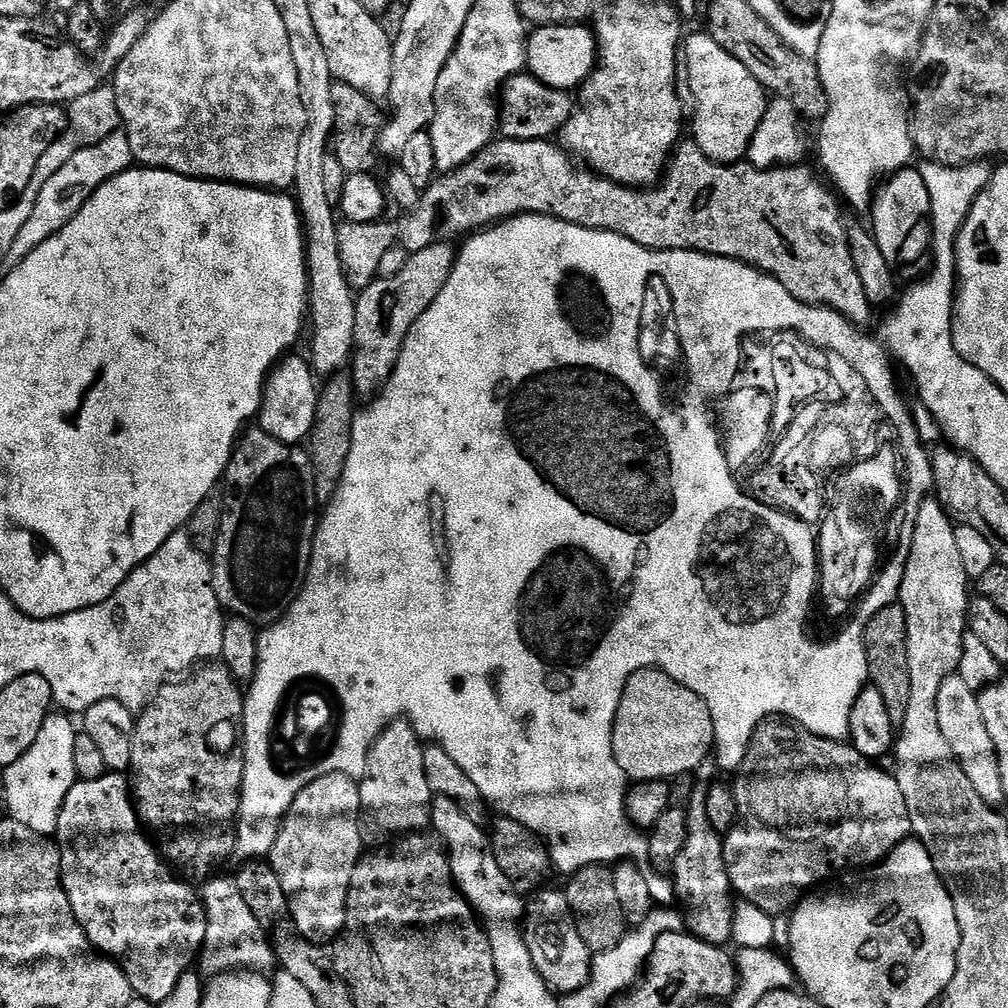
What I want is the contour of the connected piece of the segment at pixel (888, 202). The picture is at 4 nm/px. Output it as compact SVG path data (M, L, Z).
M912 166L903 168L895 176L889 177L877 191L870 209L870 217L872 216L872 224L870 223L870 231L876 237L878 246L882 250L886 262L890 262L892 271L897 277L903 278L905 281L916 282L921 279L931 269L934 260L929 255L932 246L932 225L929 223L932 214L932 203L930 202L930 190L928 183L922 178L922 174Z

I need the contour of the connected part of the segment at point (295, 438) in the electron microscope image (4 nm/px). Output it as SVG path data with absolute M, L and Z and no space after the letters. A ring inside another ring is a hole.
M289 354L268 374L264 383L264 397L258 413L258 427L266 434L278 438L283 444L299 445L307 441L312 434L314 414L316 413L316 398L318 395L318 380L312 371L312 365L297 354Z

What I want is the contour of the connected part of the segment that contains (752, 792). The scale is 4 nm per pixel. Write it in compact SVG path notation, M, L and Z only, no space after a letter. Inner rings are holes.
M769 718L756 728L756 733L748 747L746 758L742 762L740 771L735 773L734 780L736 780L736 784L731 785L731 790L738 802L738 818L734 827L723 837L726 870L732 883L733 893L741 901L753 903L754 906L758 906L758 909L768 912L773 918L780 918L783 912L784 915L791 913L792 909L804 899L809 890L823 885L820 884L823 880L828 880L831 876L836 876L839 872L846 871L847 868L864 870L869 866L879 864L903 840L907 840L912 836L910 810L906 810L906 798L902 798L902 786L898 786L895 775L891 771L883 772L880 766L877 766L873 761L867 760L862 754L858 754L858 750L852 747L851 743L822 738L810 730L801 728L799 724L789 722L784 718Z

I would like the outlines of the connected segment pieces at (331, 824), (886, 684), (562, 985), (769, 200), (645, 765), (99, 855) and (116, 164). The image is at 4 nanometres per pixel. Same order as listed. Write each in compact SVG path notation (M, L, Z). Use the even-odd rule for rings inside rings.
M335 772L306 785L296 795L290 810L280 822L280 831L276 834L270 853L270 863L274 874L278 874L278 882L282 882L282 890L288 899L288 916L296 923L295 931L305 940L332 942L344 929L350 878L366 848L360 837L360 820L362 821L362 809L359 783L346 774Z
M899 602L886 606L866 621L864 626L864 663L871 687L882 694L890 722L897 726L904 723L906 710L910 707L910 658L908 657L908 635L906 614Z
M537 891L527 901L522 917L524 941L538 974L548 988L557 994L576 992L582 986L586 986L590 978L593 953L588 951L586 942L582 942L582 934L578 934L576 922L568 909L567 895L563 891L548 891Z
M493 139L473 158L472 163L437 175L421 191L420 205L413 212L403 213L399 217L401 220L393 224L341 223L338 227L338 254L349 284L356 290L370 286L379 277L382 254L391 248L399 246L411 254L426 250L426 246L455 241L455 236L467 237L513 216L527 214L553 216L574 226L622 234L622 238L630 238L630 242L638 242L638 246L659 252L686 250L737 260L773 276L779 284L786 286L786 290L790 290L790 294L794 294L794 298L798 298L798 302L814 304L817 308L832 308L857 326L868 326L864 324L871 322L874 305L866 298L862 278L858 278L858 270L854 270L854 258L850 258L848 228L840 213L841 201L819 175L816 177L805 166L755 168L747 162L719 164L706 158L696 143L684 142L673 151L658 186L627 188L625 184L615 184L613 180L597 176L577 163L563 147L552 143L551 139Z
M656 668L638 670L626 682L626 690L622 690L622 702L618 702L618 714L612 727L612 749L618 766L622 766L624 775L632 782L649 780L675 781L675 776L695 773L700 763L713 755L716 735L714 722L710 718L710 710L694 690L686 690L674 678Z
M107 771L102 778L77 779L70 794L66 794L66 802L62 802L62 814L58 814L58 830L54 839L56 847L60 849L60 877L62 878L62 886L66 890L66 898L70 898L74 918L78 918L78 922L84 933L88 935L92 947L107 956L109 960L114 960L120 965L130 982L133 993L139 999L149 1000L152 1005L159 1006L166 998L170 998L170 994L174 994L174 986L178 986L178 978L182 978L182 974L186 974L197 963L200 947L204 945L206 938L206 910L201 893L197 889L195 892L192 889L195 887L191 883L185 882L169 867L164 857L160 855L155 843L150 839L149 833L142 827L132 799L129 777L118 772Z
M120 128L116 129L114 134L104 138L102 142L84 147L74 154L70 161L66 162L65 166L62 166L58 173L43 186L42 194L38 194L38 202L34 202L34 211L30 213L26 226L18 230L18 238L14 246L10 246L10 254L6 254L2 262L3 267L8 270L16 268L22 262L22 258L26 258L26 254L38 250L38 246L42 246L46 238L62 230L62 226L70 222L70 218L81 209L97 189L110 178L131 167L133 162L129 138Z

